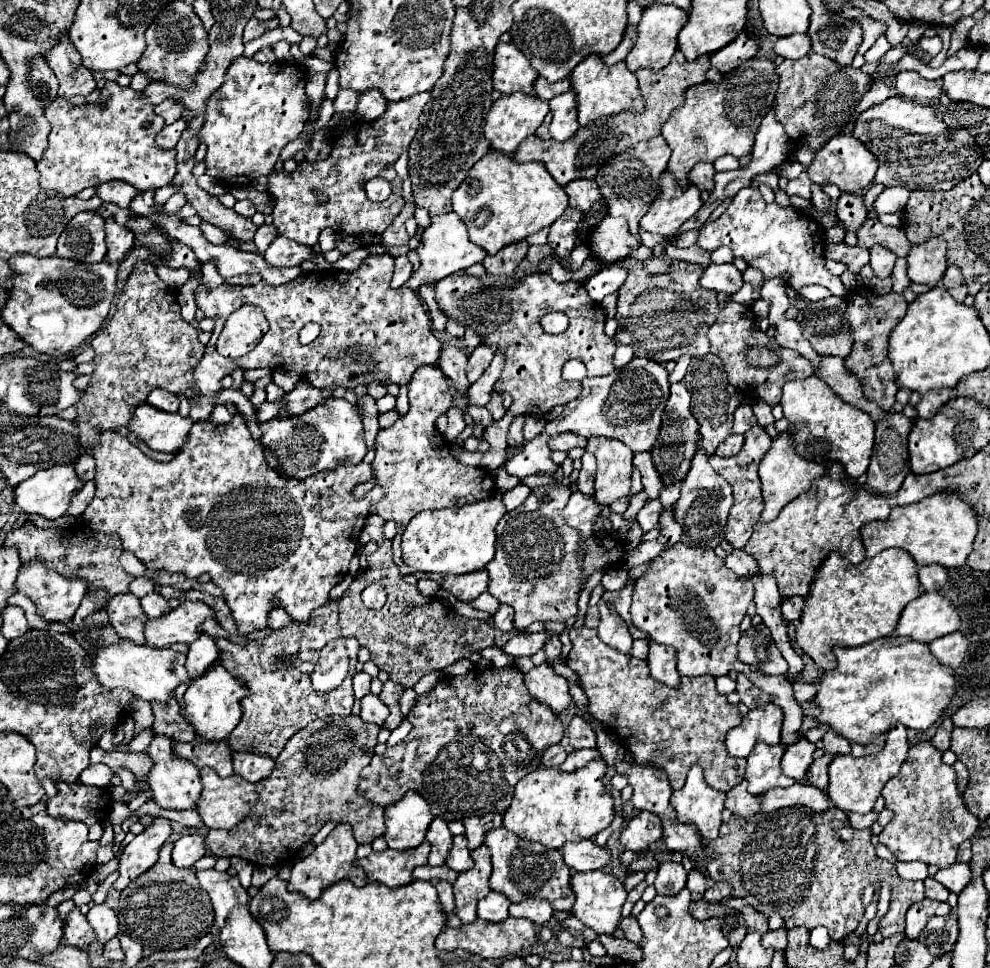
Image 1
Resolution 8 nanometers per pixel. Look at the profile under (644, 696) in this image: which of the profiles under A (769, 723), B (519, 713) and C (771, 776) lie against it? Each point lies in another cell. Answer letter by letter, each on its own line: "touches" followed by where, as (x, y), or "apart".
A: touches (725, 743)
B: apart
C: touches (745, 767)

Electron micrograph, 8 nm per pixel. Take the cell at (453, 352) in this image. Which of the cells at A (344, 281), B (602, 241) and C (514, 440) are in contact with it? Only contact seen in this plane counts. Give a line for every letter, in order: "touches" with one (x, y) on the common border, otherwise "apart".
A: touches (438, 354)
B: apart
C: apart

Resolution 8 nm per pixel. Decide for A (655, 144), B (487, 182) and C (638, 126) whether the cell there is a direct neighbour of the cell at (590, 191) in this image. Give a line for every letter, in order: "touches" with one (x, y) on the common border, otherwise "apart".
A: touches (600, 191)
B: touches (567, 196)
C: touches (578, 178)

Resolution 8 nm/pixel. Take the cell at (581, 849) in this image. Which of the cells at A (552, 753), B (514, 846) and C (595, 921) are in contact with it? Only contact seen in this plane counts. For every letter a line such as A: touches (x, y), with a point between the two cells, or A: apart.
A: apart
B: touches (562, 860)
C: touches (585, 871)

